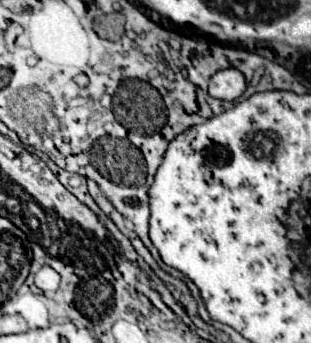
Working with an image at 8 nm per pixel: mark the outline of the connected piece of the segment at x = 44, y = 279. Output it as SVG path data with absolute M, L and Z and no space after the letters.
M47 265L41 267L41 269L35 273L35 285L37 285L41 291L45 291L45 293L57 291L59 281L61 281L61 275L57 275L57 271L51 269L51 267L47 267Z

